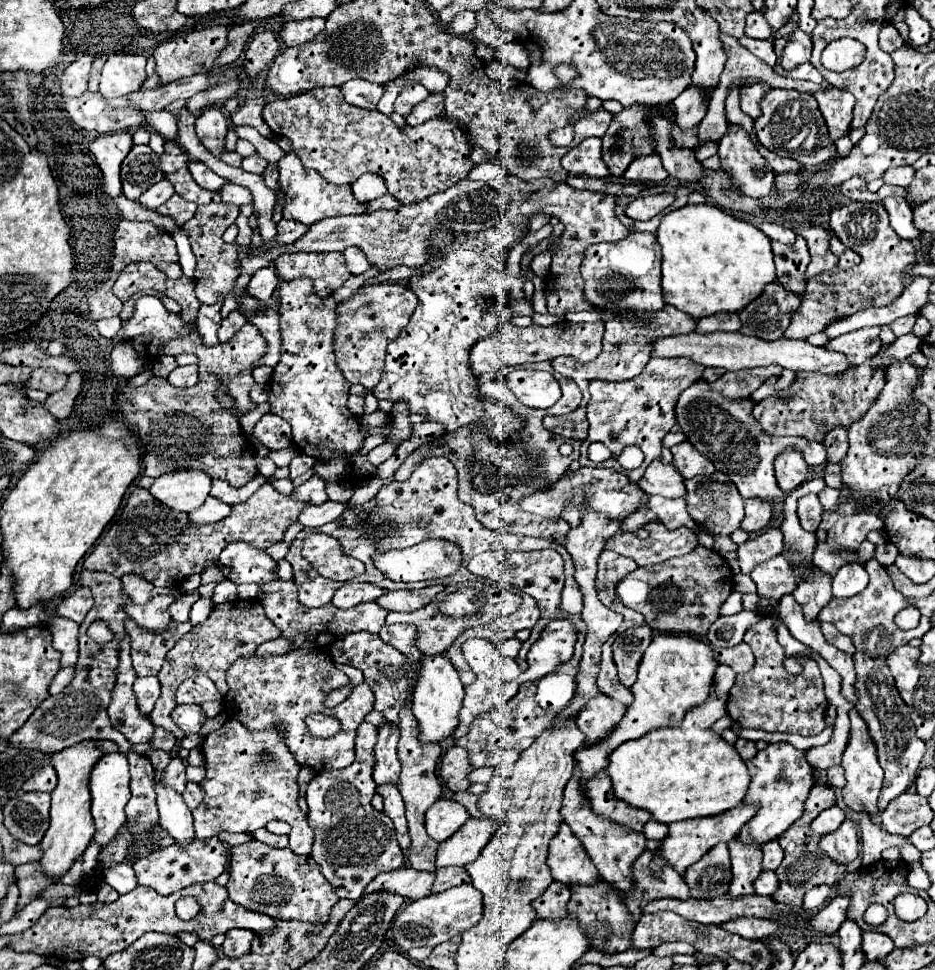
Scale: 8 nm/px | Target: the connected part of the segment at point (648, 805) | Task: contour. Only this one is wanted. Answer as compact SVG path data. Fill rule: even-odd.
M707 699L703 705L687 711L683 721L677 723L675 727L655 729L643 735L641 739L621 743L609 755L609 767L607 767L617 799L633 807L649 811L659 823L665 823L665 825L673 821L695 819L695 817L715 817L715 815L721 815L723 811L729 811L731 807L737 807L747 793L749 771L745 761L739 757L735 745L727 743L721 735L717 735L711 729L715 721L727 714L726 706L725 700Z

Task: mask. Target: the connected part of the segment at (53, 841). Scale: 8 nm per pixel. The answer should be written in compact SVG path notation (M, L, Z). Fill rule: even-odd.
M83 741L79 745L67 747L53 755L53 767L57 771L59 783L51 793L51 825L39 843L43 849L43 859L39 861L43 871L59 881L67 869L79 859L95 835L95 825L91 819L91 793L89 793L89 777L91 767L103 757L103 751L95 741Z

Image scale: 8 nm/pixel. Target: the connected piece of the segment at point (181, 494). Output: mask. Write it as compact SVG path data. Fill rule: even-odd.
M175 471L157 477L149 491L163 505L191 513L209 497L209 489L211 477L205 471Z

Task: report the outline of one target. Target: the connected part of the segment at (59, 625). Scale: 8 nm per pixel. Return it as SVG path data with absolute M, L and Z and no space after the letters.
M53 617L49 631L53 635L53 647L61 653L61 667L73 667L77 663L79 625L71 623L71 619Z

